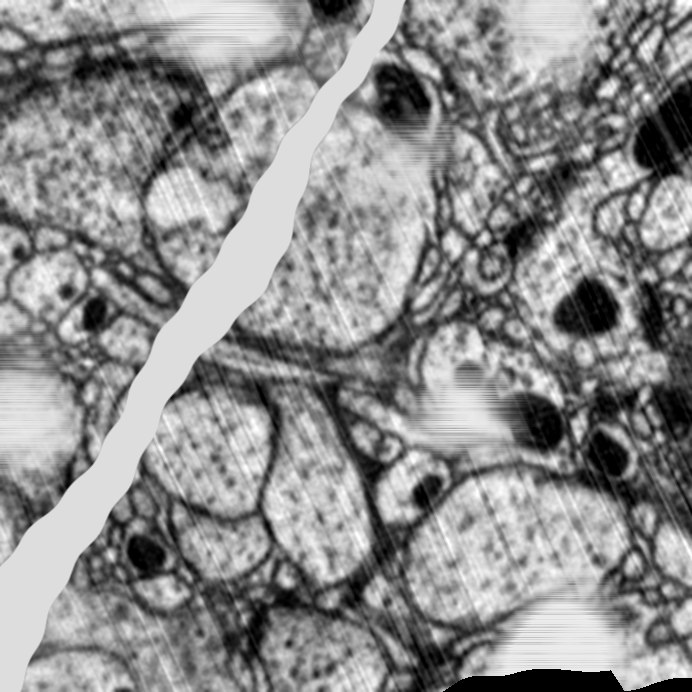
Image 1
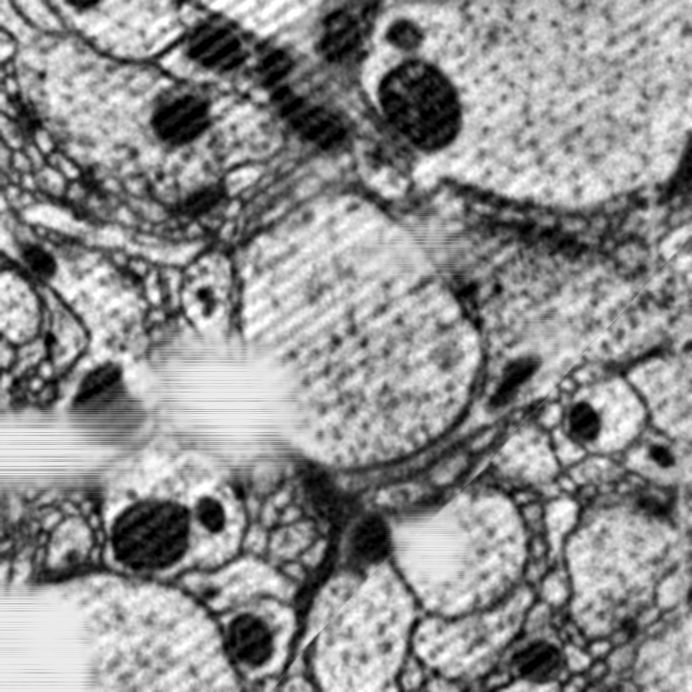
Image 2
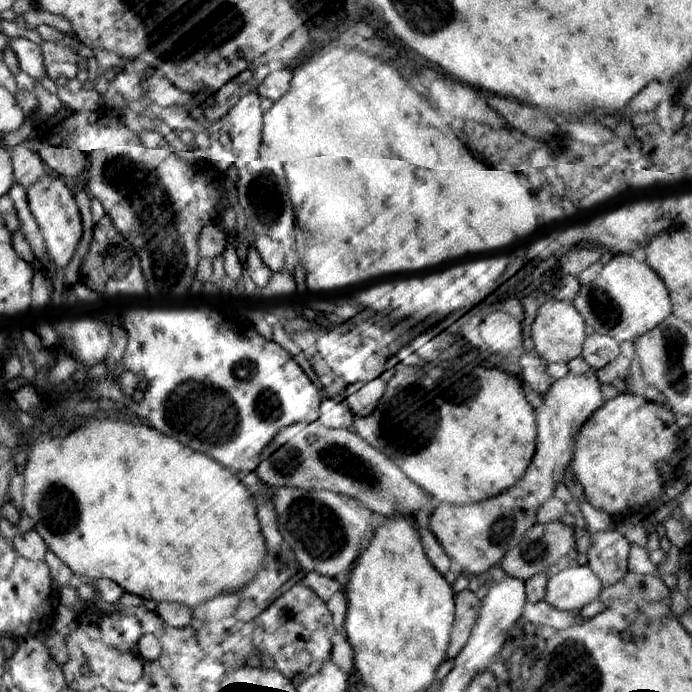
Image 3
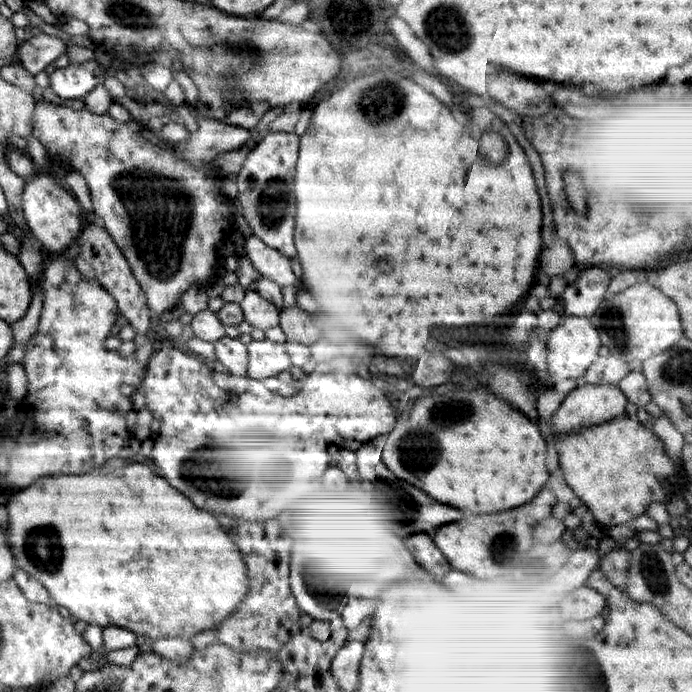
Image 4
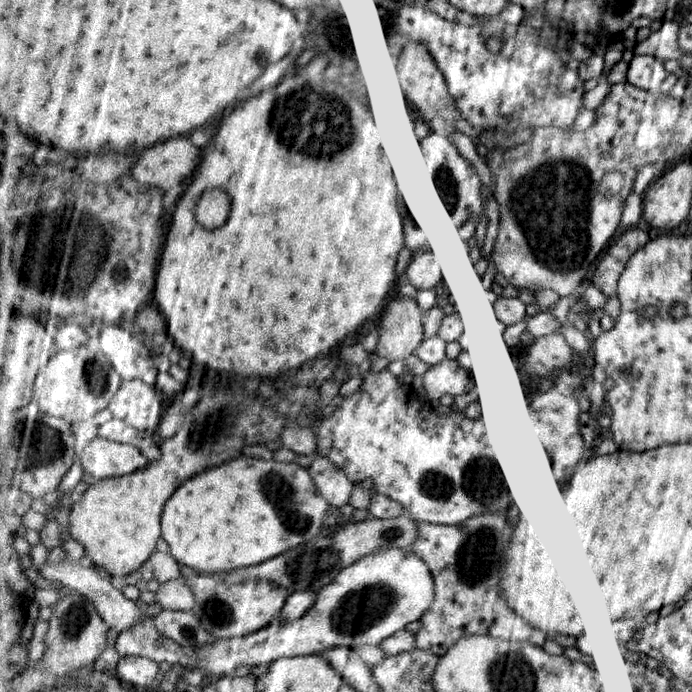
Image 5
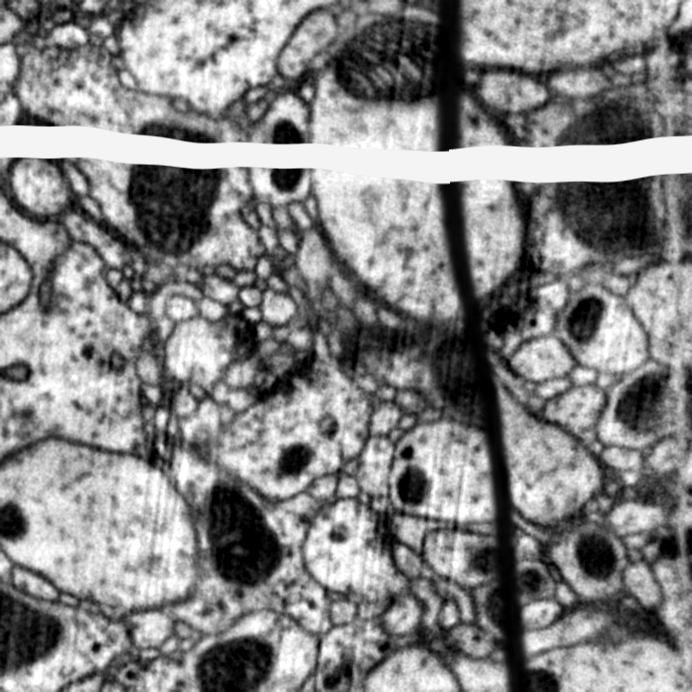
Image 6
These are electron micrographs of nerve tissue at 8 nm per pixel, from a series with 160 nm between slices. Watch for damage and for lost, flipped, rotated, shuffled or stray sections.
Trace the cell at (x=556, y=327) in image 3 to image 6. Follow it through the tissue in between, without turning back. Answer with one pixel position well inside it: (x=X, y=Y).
(x=544, y=360)

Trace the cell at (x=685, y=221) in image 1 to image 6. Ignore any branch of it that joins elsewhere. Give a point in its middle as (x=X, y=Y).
(x=38, y=185)

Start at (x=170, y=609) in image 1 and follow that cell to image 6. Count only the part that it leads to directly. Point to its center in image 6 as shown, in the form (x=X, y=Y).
(x=539, y=615)

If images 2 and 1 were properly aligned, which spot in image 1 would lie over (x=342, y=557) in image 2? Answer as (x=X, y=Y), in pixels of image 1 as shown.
(x=324, y=424)

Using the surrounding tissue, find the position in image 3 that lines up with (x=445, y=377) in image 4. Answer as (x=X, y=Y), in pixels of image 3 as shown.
(x=431, y=355)

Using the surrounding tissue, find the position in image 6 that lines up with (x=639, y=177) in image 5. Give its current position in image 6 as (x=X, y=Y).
(x=75, y=168)

